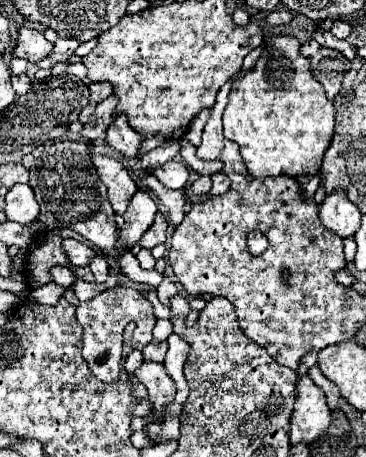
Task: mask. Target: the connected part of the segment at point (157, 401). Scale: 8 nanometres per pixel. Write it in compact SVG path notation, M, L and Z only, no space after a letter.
M147 362L135 370L135 378L147 388L149 400L153 400L153 412L165 416L165 404L175 398L175 382L159 362Z

